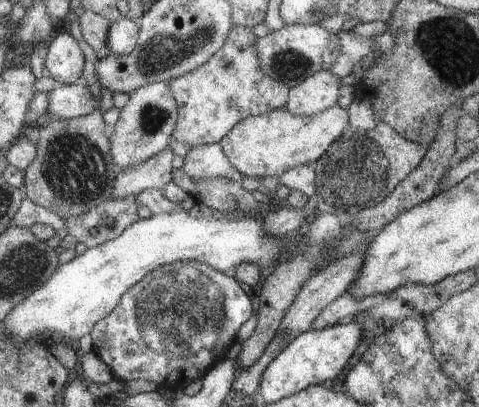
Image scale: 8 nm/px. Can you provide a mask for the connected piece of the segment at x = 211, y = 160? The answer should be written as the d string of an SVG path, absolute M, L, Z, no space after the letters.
M219 143L191 147L186 150L183 157L183 172L192 181L221 177L222 179L241 183L243 175L226 157Z

